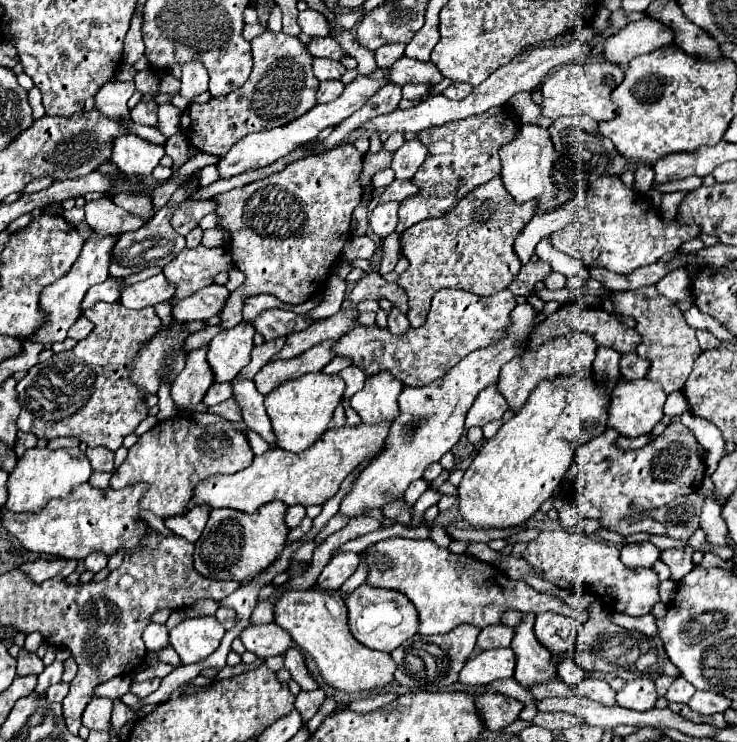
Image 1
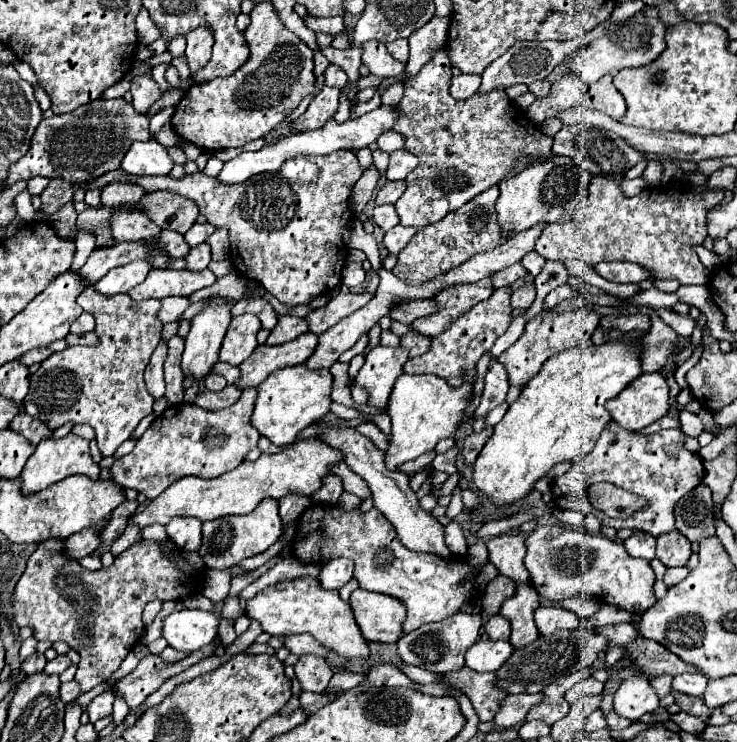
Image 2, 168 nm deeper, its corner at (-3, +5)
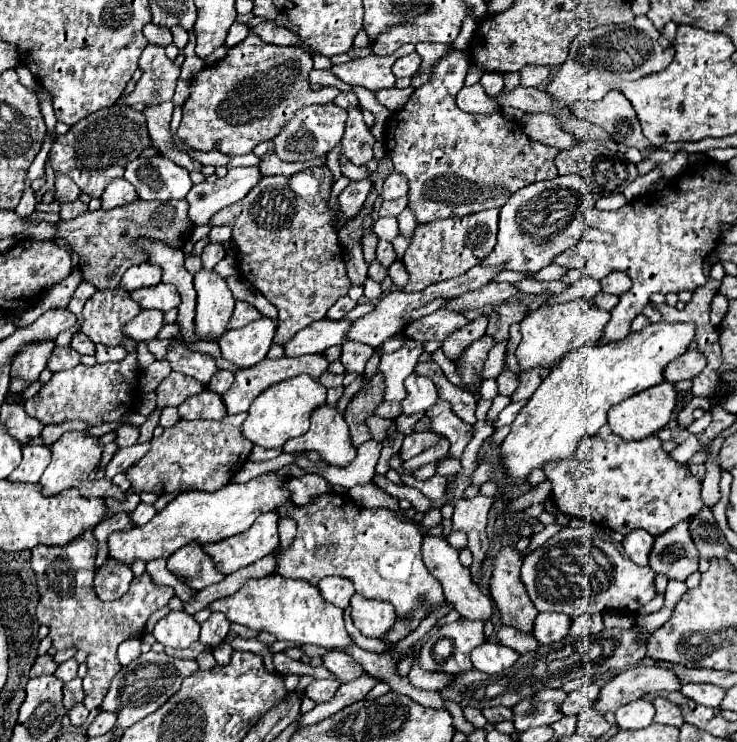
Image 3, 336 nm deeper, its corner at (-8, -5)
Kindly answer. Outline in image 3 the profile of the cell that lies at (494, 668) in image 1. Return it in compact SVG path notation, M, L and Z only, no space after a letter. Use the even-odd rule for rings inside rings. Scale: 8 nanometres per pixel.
M486 641L472 651L472 665L484 673L500 673L514 665L518 653L506 645Z

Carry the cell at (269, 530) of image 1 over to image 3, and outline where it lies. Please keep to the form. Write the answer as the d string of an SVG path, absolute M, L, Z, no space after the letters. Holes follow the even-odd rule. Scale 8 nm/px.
M266 513L254 521L254 527L234 539L222 539L202 547L214 561L216 569L230 575L242 567L252 565L278 547L278 515Z

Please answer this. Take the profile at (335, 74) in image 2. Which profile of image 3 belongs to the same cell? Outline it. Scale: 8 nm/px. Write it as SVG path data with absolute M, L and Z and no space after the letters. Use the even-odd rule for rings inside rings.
M340 93L340 95L334 99L334 103L336 103L338 107L342 107L342 109L360 107L360 103L358 103L358 97L356 97L354 93Z

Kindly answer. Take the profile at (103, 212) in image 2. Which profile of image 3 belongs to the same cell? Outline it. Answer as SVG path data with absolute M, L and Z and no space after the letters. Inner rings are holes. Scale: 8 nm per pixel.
M186 199L158 203L158 201L136 201L122 207L114 207L110 211L88 211L70 221L58 221L54 237L60 237L74 249L80 257L80 271L86 283L94 285L98 291L118 289L118 283L124 271L132 265L140 265L146 261L146 253L136 249L138 239L154 239L162 241L168 247L180 249L192 231L192 223L186 217L188 203Z

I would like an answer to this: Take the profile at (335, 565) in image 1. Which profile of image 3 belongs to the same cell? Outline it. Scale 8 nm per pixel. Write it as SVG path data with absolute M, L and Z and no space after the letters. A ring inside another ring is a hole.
M324 577L320 583L318 583L318 589L322 593L322 597L340 607L340 609L346 609L348 607L348 601L350 597L354 595L354 585L350 579L344 579L344 577Z

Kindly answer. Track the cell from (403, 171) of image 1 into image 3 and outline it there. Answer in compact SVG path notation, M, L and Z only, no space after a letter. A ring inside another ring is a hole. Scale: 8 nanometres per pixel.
M390 173L388 179L384 181L380 197L382 199L398 199L398 197L404 197L406 193L408 193L408 181L404 179L404 175Z

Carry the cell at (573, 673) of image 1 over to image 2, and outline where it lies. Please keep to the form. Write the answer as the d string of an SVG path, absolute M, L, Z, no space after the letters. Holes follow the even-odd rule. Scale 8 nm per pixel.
M585 667L585 669L579 669L577 673L571 673L571 675L565 675L565 677L559 677L557 681L549 683L543 693L545 693L545 701L537 707L533 707L529 713L527 713L527 721L533 721L533 719L539 719L539 721L545 721L547 725L553 725L555 721L563 719L567 713L569 713L569 703L563 701L563 693L577 681L585 679L587 675L591 675L591 669Z

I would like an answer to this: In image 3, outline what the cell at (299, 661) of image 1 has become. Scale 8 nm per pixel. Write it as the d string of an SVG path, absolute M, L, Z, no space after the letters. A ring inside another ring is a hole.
M316 679L306 687L306 697L310 697L316 703L324 703L336 695L338 687L340 683L336 679L324 679L324 681Z

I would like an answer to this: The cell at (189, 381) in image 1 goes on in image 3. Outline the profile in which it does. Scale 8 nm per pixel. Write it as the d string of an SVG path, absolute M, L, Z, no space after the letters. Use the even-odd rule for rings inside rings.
M200 269L194 273L194 289L198 295L198 305L196 305L196 333L210 335L214 341L226 333L226 323L232 317L234 311L234 297L226 285L226 281L214 271L214 269Z

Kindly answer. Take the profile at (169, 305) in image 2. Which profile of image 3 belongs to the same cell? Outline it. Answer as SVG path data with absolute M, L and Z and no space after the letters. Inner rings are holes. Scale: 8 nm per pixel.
M142 309L136 319L126 323L126 327L124 327L126 337L134 339L136 343L154 339L158 335L158 331L162 329L162 315L164 313L156 311L156 309Z

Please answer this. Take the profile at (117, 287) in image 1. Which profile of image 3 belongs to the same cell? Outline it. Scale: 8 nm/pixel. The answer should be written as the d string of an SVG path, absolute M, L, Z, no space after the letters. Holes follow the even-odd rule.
M142 263L136 267L130 267L124 277L122 277L122 289L126 291L134 291L134 289L142 289L142 287L152 287L160 283L160 267L154 263Z

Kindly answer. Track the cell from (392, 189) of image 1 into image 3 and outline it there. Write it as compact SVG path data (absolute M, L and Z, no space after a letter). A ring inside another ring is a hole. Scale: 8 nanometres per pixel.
M400 197L400 199L394 199L394 201L382 201L378 213L380 213L380 217L386 217L386 215L396 217L406 205L408 205L408 197Z

